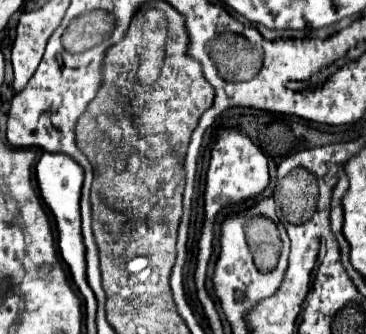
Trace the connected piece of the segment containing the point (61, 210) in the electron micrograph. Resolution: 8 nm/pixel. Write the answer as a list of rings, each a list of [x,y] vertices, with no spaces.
[[[44,153],[36,165],[36,179],[46,205],[56,217],[62,259],[68,267],[80,267],[80,271],[86,271],[86,247],[80,229],[80,189],[84,183],[84,169],[64,153]]]

